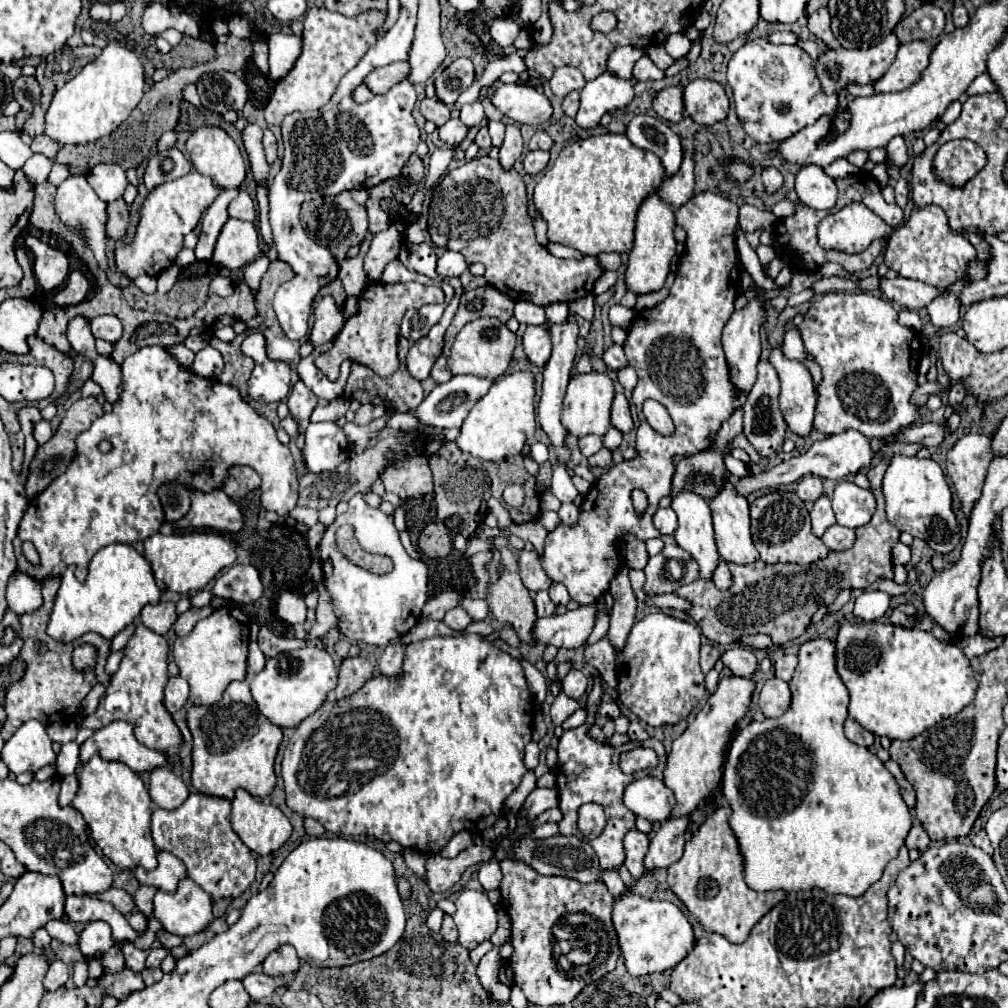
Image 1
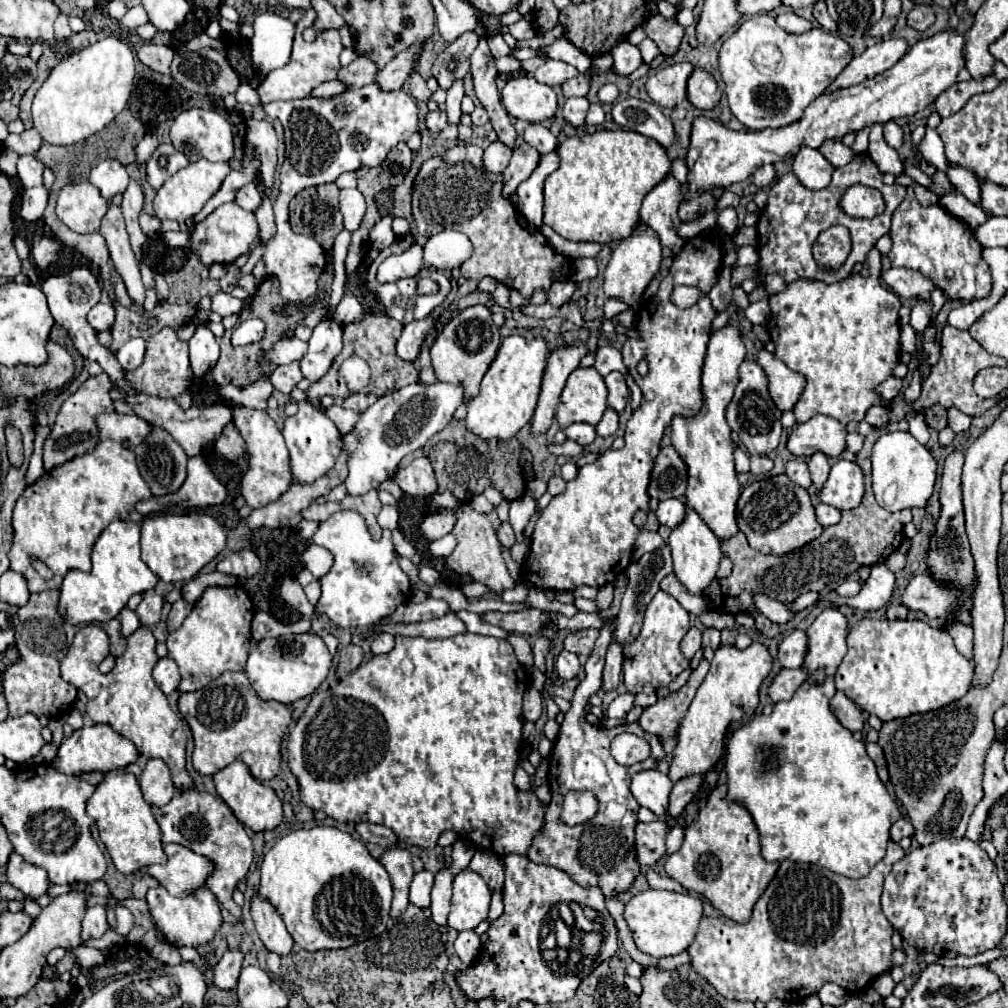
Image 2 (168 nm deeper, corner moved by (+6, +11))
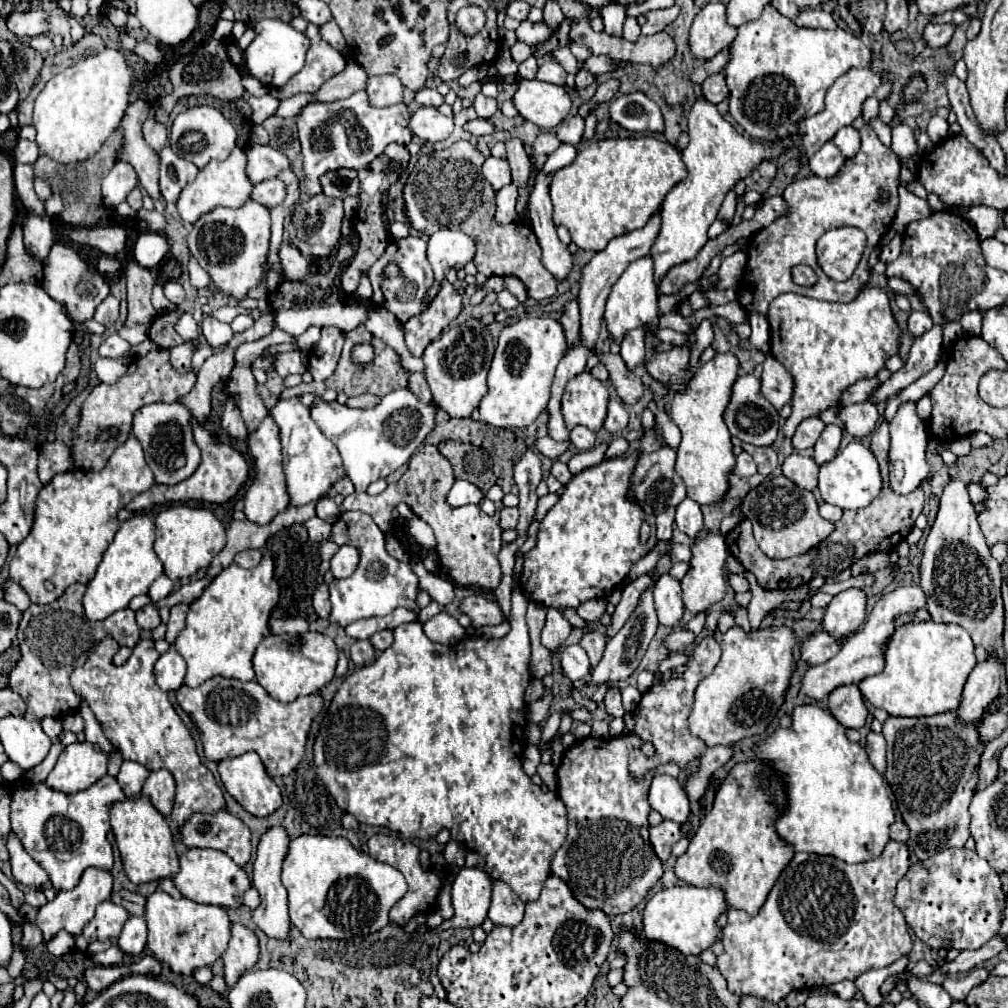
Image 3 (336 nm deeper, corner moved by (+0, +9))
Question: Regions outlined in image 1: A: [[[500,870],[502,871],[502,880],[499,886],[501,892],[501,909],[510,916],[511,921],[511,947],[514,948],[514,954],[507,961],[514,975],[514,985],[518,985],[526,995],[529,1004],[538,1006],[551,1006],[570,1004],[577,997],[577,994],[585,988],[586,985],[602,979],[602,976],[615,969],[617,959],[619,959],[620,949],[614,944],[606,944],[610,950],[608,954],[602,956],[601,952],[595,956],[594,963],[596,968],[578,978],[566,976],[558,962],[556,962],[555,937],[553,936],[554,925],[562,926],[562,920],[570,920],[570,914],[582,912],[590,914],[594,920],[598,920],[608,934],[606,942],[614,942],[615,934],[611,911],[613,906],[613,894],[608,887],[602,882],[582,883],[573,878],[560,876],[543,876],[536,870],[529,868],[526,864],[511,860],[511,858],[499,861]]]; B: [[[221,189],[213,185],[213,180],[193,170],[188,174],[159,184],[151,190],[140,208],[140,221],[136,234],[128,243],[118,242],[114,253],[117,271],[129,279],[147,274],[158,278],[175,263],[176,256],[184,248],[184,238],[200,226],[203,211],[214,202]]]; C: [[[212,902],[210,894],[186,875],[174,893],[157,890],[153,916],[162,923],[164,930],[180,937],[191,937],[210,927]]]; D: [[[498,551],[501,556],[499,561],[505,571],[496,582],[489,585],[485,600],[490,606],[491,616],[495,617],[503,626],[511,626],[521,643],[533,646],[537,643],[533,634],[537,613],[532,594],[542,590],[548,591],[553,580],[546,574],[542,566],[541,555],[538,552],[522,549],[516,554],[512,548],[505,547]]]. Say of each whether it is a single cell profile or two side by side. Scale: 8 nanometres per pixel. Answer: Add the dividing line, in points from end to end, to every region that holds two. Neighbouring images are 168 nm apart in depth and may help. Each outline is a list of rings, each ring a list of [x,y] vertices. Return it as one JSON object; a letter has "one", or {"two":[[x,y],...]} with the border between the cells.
{"A":"one","B":"one","C":"one","D":{"two":[[518,554],[518,574],[523,584],[532,593]]}}

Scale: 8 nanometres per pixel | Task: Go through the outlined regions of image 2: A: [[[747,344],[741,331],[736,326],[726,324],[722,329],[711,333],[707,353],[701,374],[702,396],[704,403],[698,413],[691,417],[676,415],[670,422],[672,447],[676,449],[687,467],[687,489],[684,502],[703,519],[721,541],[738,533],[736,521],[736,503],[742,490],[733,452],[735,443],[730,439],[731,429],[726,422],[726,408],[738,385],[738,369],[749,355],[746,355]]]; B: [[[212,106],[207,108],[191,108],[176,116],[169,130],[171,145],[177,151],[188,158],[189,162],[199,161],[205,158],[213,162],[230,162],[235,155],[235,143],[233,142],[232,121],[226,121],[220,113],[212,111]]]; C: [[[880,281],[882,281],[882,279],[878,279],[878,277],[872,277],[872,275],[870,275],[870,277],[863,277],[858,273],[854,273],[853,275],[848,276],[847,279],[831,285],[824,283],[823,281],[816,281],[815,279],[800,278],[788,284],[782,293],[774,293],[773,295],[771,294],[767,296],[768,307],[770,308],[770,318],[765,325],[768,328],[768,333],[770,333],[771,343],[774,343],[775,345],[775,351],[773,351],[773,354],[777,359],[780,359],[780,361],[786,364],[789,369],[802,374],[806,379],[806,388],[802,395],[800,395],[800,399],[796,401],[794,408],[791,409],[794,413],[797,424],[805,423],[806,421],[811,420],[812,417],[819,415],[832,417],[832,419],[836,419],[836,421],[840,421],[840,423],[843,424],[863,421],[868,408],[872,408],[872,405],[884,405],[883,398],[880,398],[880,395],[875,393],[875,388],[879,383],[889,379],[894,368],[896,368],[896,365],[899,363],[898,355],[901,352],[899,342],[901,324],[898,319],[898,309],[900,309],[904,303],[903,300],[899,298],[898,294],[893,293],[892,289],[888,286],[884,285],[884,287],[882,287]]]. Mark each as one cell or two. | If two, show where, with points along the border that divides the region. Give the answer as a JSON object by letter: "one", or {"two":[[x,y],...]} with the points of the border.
{"A":"one","B":"one","C":"one"}

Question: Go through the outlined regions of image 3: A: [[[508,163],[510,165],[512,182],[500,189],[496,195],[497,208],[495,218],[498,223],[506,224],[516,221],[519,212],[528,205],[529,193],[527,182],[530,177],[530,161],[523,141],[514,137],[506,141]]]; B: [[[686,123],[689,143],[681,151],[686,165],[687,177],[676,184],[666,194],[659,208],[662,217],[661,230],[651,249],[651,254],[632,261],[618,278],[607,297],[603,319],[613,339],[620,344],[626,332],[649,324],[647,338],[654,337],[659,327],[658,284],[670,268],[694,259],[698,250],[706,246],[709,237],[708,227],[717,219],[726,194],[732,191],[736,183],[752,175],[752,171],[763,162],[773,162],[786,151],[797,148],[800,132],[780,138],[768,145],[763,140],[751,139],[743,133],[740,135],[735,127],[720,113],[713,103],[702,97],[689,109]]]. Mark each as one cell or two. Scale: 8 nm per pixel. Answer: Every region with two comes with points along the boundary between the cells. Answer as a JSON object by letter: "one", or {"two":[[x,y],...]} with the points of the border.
{"A":{"two":[[512,182],[518,188],[515,204],[518,212]]},"B":{"two":[[651,254],[653,275],[657,284]]}}

